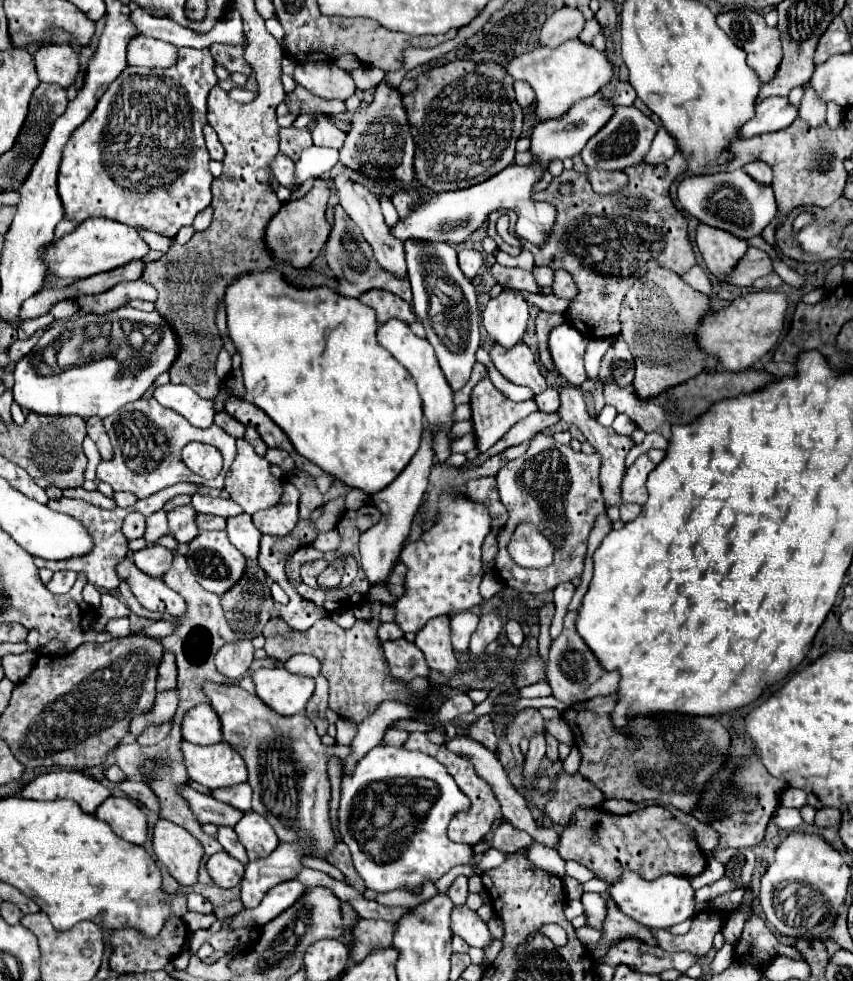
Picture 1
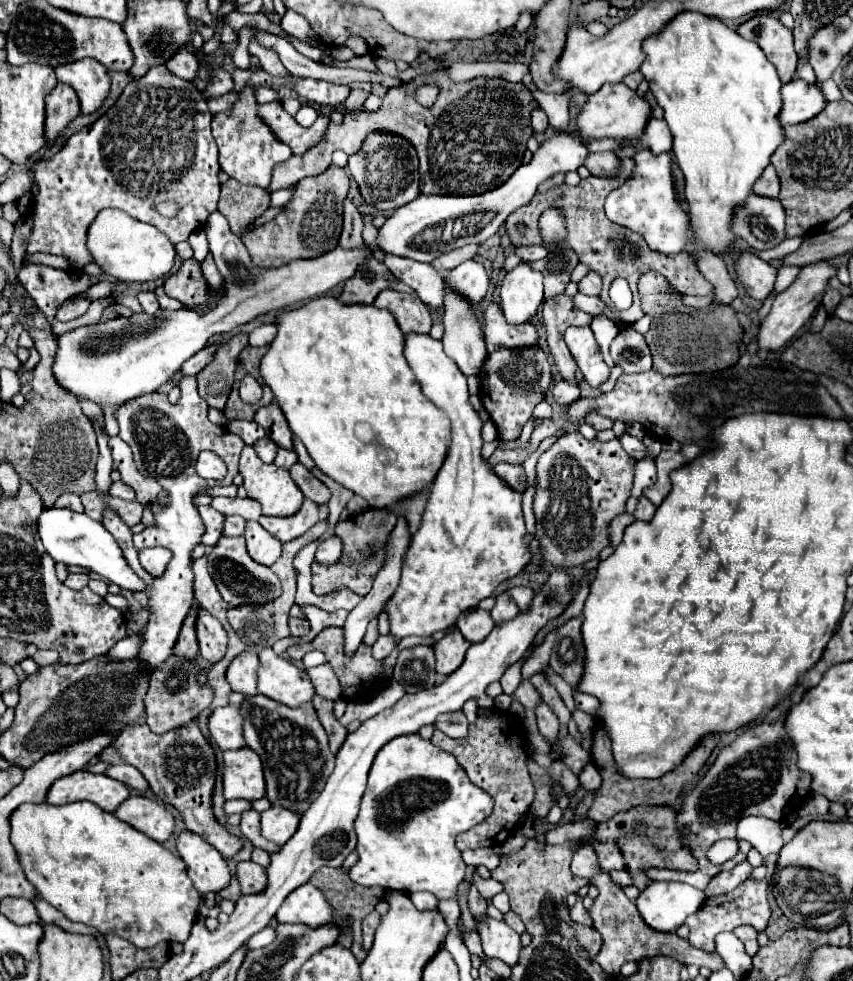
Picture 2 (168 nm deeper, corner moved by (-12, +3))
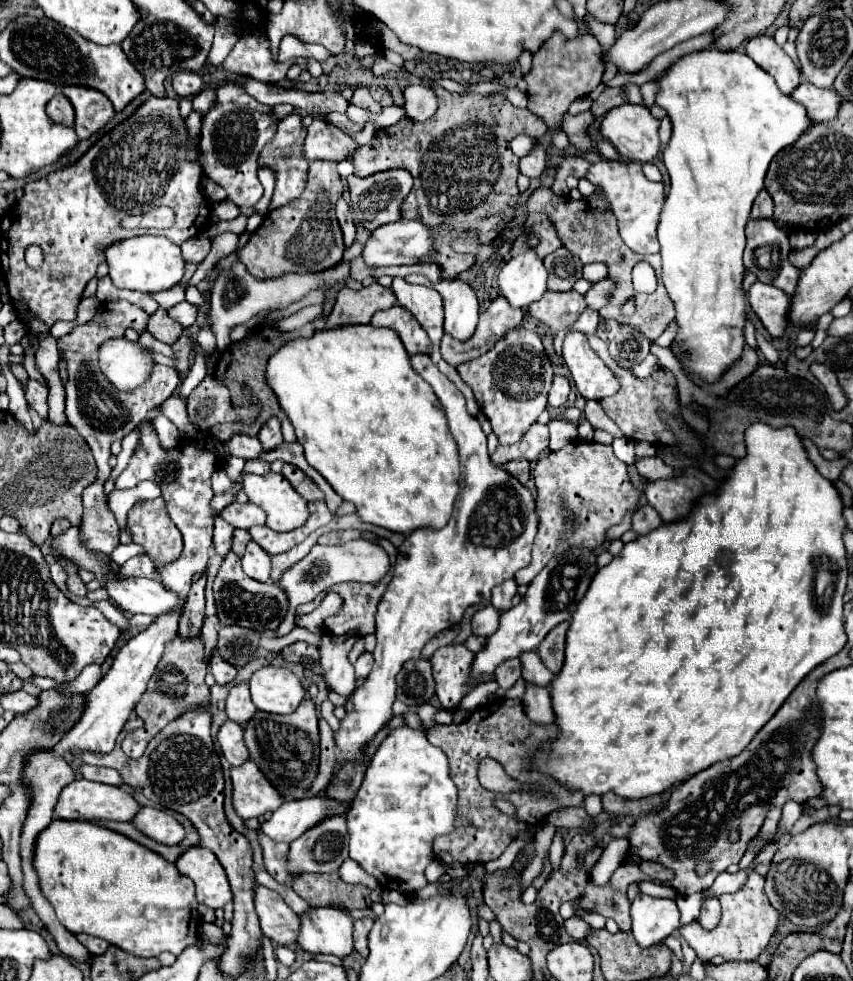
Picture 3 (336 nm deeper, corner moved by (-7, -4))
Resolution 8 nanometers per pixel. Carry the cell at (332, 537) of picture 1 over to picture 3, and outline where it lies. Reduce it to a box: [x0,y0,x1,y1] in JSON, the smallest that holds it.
[281,539,389,609]

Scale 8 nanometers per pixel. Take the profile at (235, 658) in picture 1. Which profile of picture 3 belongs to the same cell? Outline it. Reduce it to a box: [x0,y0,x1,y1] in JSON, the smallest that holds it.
[227,681,257,723]

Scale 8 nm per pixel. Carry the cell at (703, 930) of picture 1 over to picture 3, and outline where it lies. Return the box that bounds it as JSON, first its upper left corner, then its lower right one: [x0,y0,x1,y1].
[679,871,781,961]

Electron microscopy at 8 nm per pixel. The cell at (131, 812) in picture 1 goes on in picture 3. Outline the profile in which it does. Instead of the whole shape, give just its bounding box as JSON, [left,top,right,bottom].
[131,807,185,845]

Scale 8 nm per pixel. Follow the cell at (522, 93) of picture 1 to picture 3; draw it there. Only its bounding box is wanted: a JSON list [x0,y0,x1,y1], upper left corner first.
[519,143,547,177]

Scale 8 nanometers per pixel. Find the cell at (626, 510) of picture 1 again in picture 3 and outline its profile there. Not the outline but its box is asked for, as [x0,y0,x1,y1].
[633,505,663,535]

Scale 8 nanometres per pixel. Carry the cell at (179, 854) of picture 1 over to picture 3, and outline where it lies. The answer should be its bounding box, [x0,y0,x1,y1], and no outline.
[175,845,231,909]

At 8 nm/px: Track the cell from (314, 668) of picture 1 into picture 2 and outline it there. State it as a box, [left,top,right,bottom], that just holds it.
[308,664,342,700]

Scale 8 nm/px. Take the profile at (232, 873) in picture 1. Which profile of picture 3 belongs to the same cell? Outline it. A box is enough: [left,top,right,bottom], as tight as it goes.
[255,883,299,945]

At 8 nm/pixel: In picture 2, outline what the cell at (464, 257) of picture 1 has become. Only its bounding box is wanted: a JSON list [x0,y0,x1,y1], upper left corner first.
[446,260,490,306]

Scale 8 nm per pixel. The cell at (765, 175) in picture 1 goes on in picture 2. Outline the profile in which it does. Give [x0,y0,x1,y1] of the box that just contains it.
[754,164,780,198]

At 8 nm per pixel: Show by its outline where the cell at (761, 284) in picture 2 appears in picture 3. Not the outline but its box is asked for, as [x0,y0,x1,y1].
[747,281,789,337]

